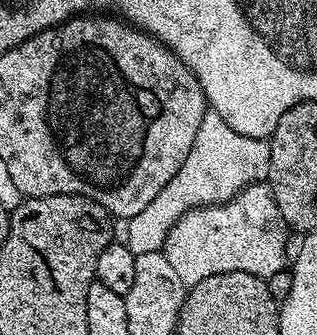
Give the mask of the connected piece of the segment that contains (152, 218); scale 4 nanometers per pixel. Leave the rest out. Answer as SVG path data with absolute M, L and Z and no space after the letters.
M208 109L201 120L201 128L197 128L193 148L189 148L189 156L185 156L185 164L181 164L177 176L173 176L173 180L169 180L169 184L149 200L149 205L137 212L137 216L126 219L127 247L135 255L162 251L173 224L177 224L181 216L203 206L219 206L237 196L246 186L262 183L269 172L270 151L270 141L233 132L215 110Z

